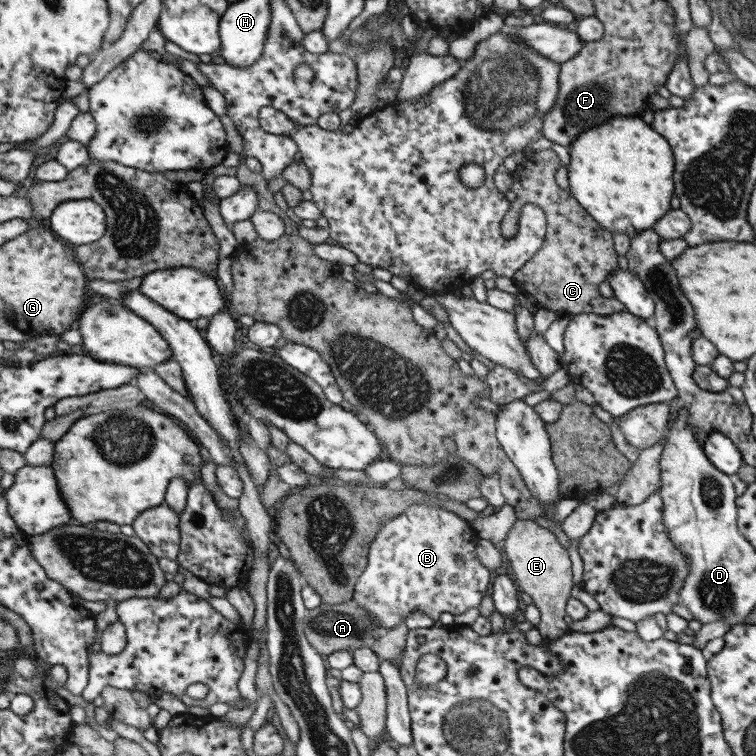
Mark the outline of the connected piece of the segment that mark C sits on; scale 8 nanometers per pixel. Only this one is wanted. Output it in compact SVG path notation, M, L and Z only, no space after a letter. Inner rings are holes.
M551 150L525 153L521 166L512 174L514 181L508 196L515 197L515 206L532 202L544 212L546 231L542 246L514 275L512 280L521 293L531 295L537 308L553 310L556 314L572 315L593 313L596 315L615 314L626 308L614 297L603 297L597 291L599 283L617 267L617 254L612 236L600 227L576 200L559 189L555 183L555 171L559 159ZM599 230L599 234L593 234Z

